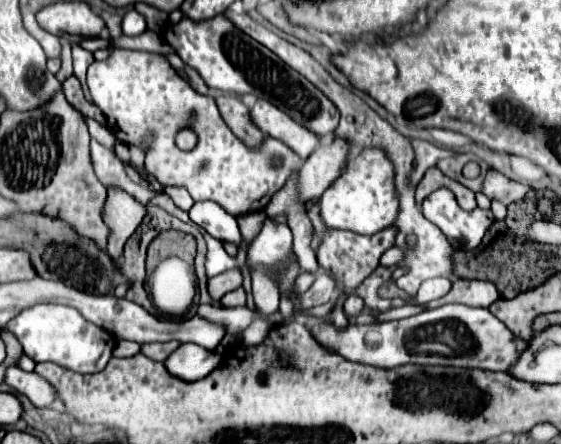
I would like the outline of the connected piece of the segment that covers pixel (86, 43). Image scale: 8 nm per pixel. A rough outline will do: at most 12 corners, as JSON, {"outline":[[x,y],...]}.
{"outline":[[84,39],[80,47],[88,51],[110,49],[112,39]]}

